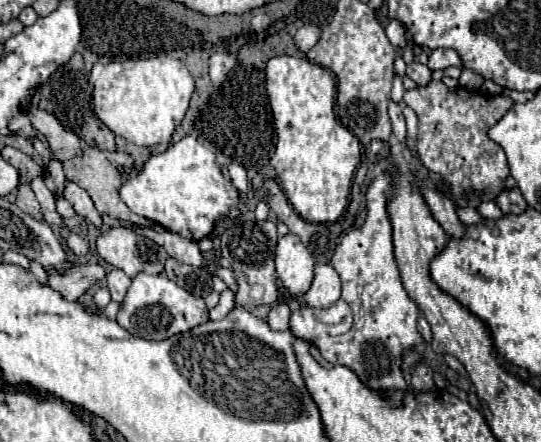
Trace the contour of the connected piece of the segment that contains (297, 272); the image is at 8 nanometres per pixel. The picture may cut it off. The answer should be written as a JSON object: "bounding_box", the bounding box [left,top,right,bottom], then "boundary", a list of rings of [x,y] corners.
{"bounding_box":[275,233,315,295],"boundary":[[[289,233],[279,239],[275,251],[275,267],[279,281],[289,293],[301,295],[311,287],[315,261],[297,235]]]}

